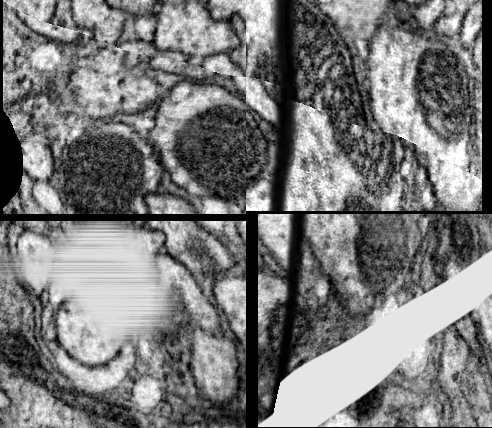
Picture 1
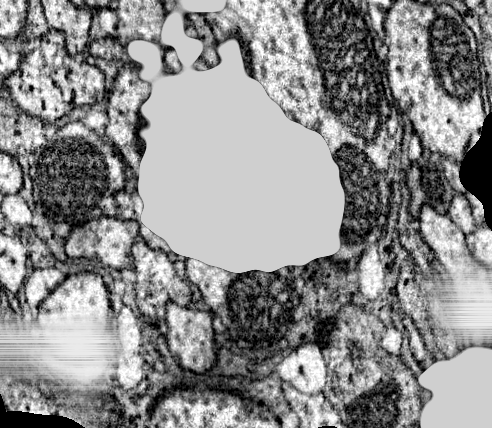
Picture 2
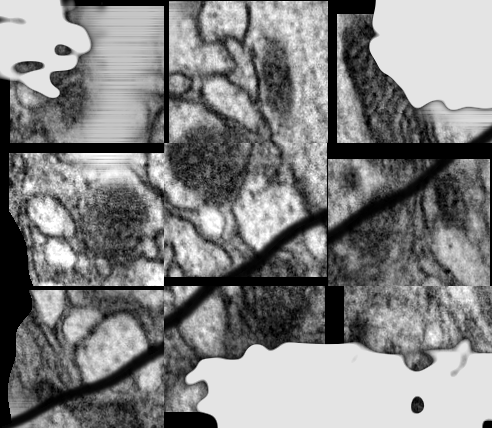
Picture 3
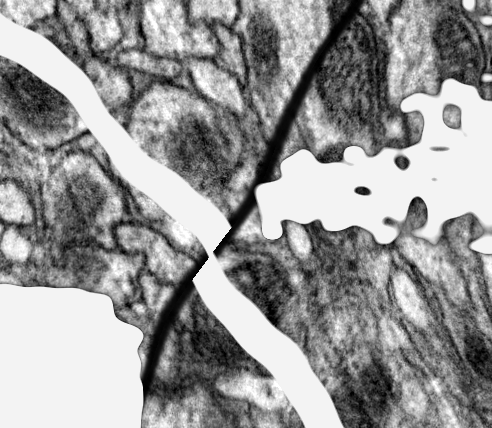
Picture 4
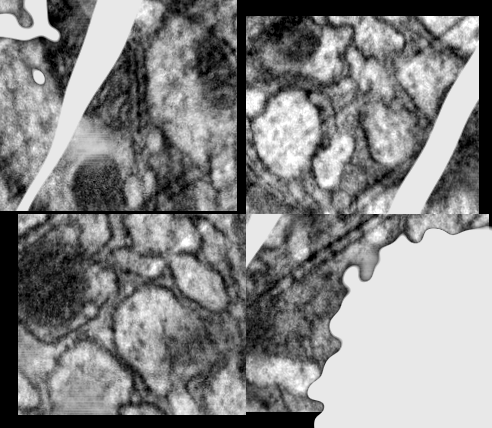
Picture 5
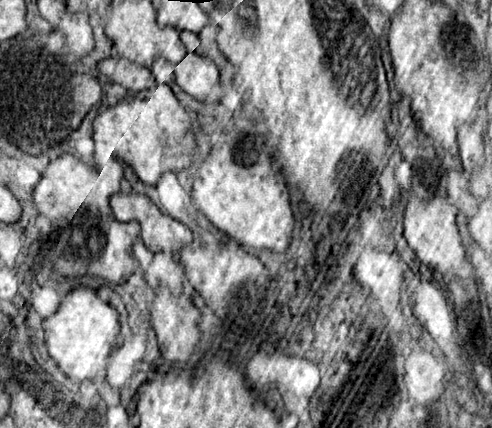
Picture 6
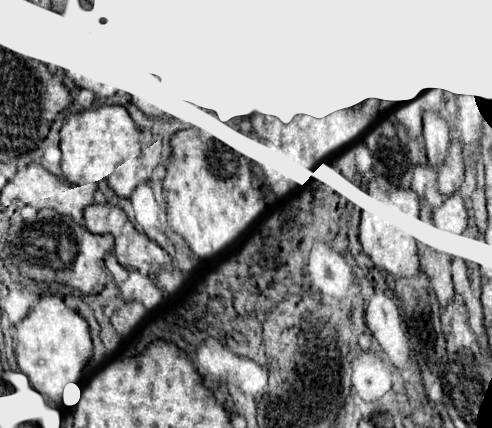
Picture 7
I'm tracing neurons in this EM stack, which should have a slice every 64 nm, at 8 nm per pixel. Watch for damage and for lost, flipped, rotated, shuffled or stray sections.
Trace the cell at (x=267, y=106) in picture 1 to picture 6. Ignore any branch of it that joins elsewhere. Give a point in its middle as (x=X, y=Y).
(x=198, y=76)

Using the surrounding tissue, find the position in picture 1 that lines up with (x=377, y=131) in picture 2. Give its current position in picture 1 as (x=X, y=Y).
(x=390, y=172)

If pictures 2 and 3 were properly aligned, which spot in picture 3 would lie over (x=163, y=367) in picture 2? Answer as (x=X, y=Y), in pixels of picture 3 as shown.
(x=179, y=357)

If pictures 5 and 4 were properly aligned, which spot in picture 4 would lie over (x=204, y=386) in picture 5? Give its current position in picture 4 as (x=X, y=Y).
(x=219, y=183)

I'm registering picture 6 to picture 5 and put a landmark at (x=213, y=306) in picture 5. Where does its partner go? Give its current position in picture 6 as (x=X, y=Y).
(x=208, y=99)

